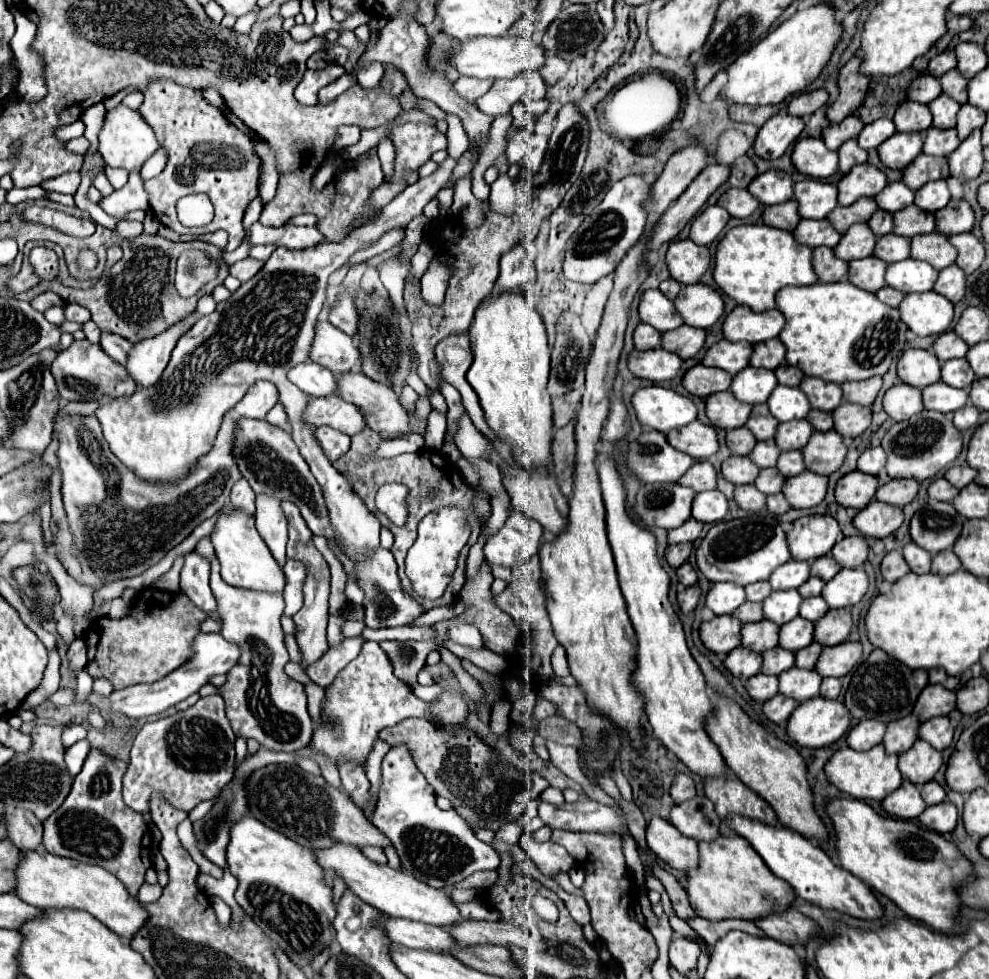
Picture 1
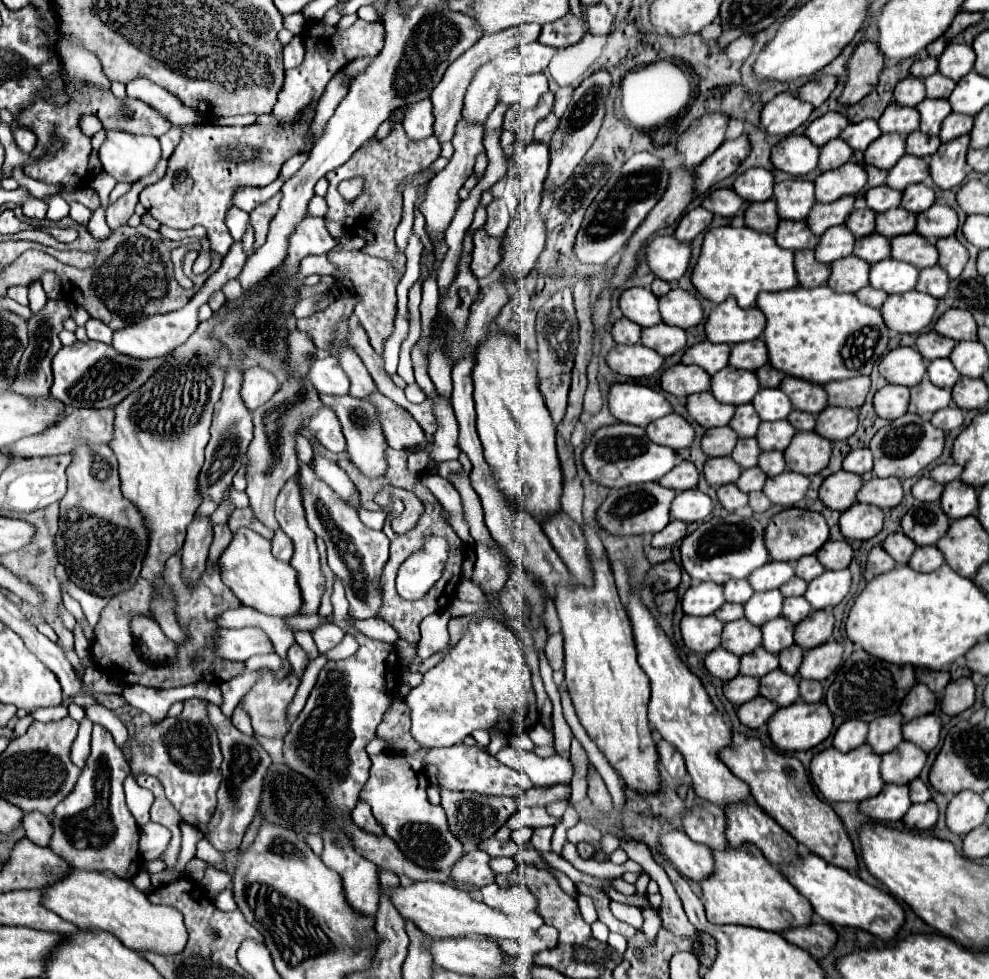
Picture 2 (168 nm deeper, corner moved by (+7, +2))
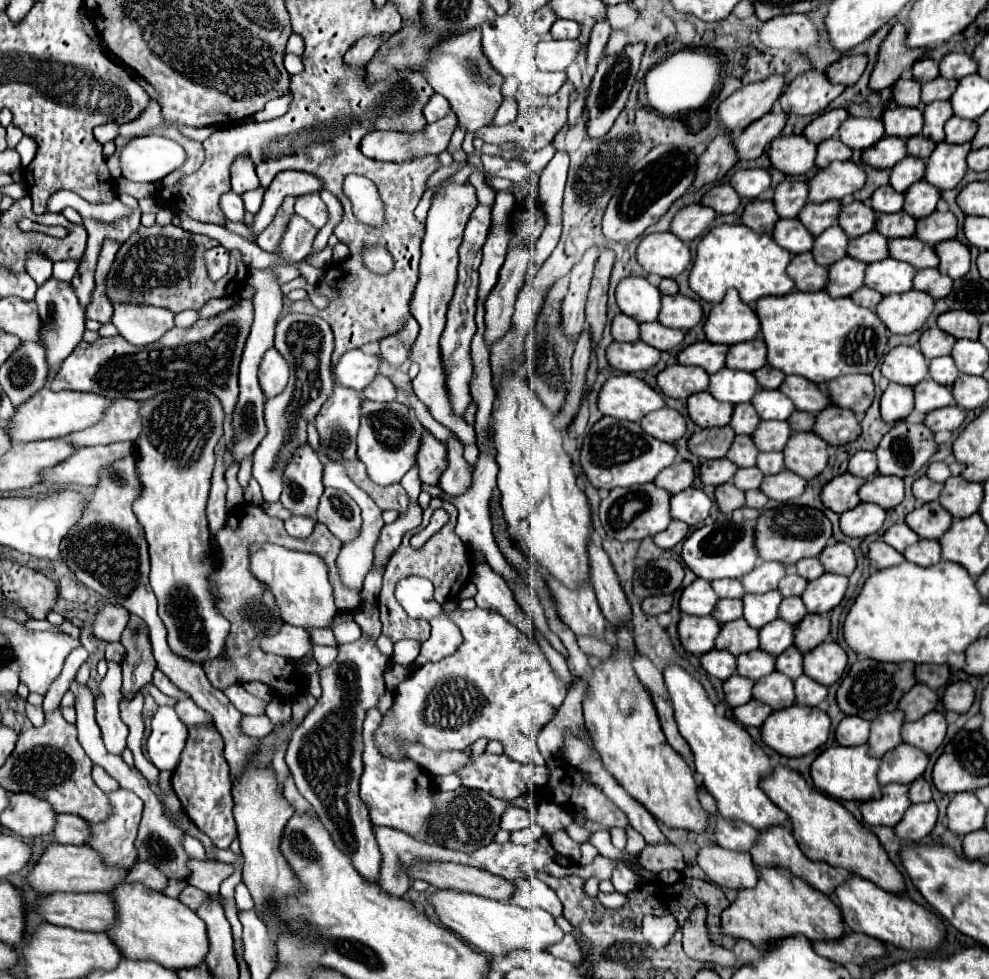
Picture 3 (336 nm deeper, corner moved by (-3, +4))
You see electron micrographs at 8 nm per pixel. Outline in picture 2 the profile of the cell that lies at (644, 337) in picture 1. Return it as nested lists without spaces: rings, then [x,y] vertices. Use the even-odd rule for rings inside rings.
[[[620,318],[614,326],[612,326],[612,338],[616,344],[638,344],[640,342],[640,332],[642,328],[636,326],[634,322]]]

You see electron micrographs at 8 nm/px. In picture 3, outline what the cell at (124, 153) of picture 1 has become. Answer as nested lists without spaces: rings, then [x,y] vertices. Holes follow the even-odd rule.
[[[164,136],[132,138],[120,150],[122,176],[132,182],[158,182],[184,162],[184,150]]]

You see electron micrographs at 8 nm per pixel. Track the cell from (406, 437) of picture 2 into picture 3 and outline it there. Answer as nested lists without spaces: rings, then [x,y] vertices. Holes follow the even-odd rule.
[[[428,430],[422,434],[422,446],[418,450],[416,464],[420,468],[420,480],[424,484],[438,484],[442,470],[446,468],[446,446],[438,442]]]

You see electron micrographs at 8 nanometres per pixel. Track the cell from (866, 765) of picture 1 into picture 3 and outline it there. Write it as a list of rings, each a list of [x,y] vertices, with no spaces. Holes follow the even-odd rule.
[[[830,746],[826,748],[814,762],[810,768],[810,776],[814,780],[814,786],[818,790],[822,790],[824,794],[836,798],[836,800],[858,800],[858,802],[866,802],[870,798],[880,798],[882,794],[882,786],[878,782],[878,768],[880,768],[878,758],[872,758],[868,754],[868,746]]]

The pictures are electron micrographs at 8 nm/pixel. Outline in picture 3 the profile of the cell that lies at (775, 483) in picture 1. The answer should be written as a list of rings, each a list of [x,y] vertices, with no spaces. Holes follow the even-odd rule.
[[[754,466],[754,468],[740,468],[734,476],[734,486],[740,490],[752,490],[752,488],[760,488],[764,474]]]

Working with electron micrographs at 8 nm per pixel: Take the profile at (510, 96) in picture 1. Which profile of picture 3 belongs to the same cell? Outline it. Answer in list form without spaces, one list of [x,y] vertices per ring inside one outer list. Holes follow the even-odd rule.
[[[546,72],[546,96],[556,94],[564,82],[566,82],[564,72]]]

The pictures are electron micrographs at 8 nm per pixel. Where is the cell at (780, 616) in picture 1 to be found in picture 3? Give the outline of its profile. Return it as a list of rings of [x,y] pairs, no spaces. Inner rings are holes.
[[[770,590],[764,594],[746,594],[742,602],[744,602],[744,620],[752,628],[762,628],[764,624],[778,618],[782,594],[778,594],[778,590]]]

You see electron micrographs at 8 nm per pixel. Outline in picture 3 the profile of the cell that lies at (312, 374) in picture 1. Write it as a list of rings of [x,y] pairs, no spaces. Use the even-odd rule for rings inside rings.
[[[350,350],[334,366],[334,376],[340,386],[360,392],[374,380],[374,376],[378,374],[378,366],[378,356],[366,354],[364,350]]]

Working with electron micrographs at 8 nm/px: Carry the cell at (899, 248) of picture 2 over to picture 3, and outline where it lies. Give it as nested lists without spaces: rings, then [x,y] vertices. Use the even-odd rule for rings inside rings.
[[[912,236],[912,238],[894,238],[894,240],[890,240],[888,250],[890,250],[892,258],[908,262],[918,270],[938,268],[938,254],[934,252],[934,248],[926,246],[916,236]]]

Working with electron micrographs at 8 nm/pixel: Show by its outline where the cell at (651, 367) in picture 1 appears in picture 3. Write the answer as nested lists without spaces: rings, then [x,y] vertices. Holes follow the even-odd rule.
[[[612,342],[606,350],[606,358],[612,368],[622,372],[646,372],[660,362],[660,352],[646,342]]]

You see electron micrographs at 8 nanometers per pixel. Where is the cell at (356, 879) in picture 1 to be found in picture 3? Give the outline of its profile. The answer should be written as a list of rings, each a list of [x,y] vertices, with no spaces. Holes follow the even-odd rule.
[[[432,890],[428,896],[440,924],[456,932],[464,942],[482,950],[484,954],[506,954],[512,948],[522,950],[544,950],[550,944],[562,940],[564,932],[556,926],[554,918],[546,910],[528,910],[510,902],[490,900],[484,896],[458,892],[458,890]]]

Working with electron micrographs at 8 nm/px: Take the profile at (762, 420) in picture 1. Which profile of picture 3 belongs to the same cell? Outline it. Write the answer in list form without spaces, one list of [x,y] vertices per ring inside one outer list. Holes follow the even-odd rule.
[[[744,402],[734,408],[730,426],[734,428],[736,434],[754,434],[754,430],[758,428],[758,422],[760,422],[760,418],[758,418],[754,406],[750,402]]]

